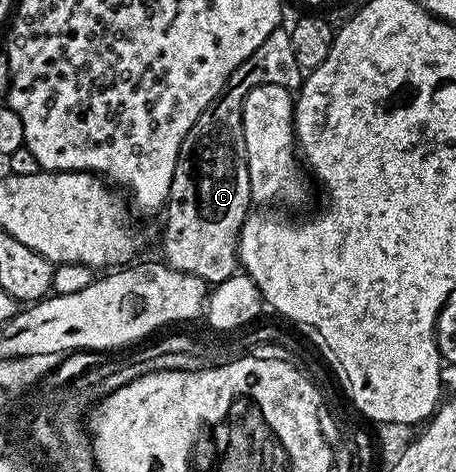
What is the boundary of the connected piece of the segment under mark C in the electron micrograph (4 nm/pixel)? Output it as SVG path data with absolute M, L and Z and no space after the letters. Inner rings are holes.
M283 27L274 29L269 31L269 35L265 35L265 43L261 43L261 47L257 47L257 51L249 55L249 59L245 59L231 72L229 79L223 84L223 90L211 100L209 107L205 107L205 111L197 115L197 123L189 127L189 135L185 135L181 143L181 151L177 155L173 171L173 183L165 206L167 222L163 225L162 260L170 269L199 277L211 287L235 276L240 268L239 232L253 209L251 180L247 170L247 148L243 138L245 95L249 95L253 87L262 85L280 85L295 91L303 84L304 76L305 71L293 56L293 39L290 32Z

